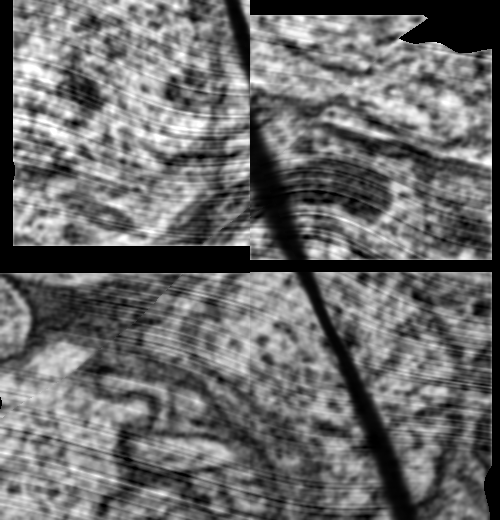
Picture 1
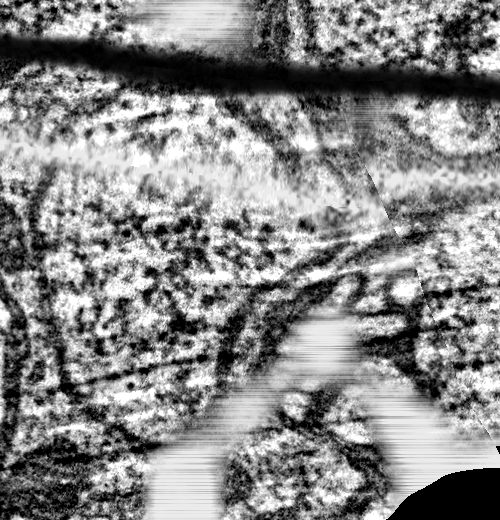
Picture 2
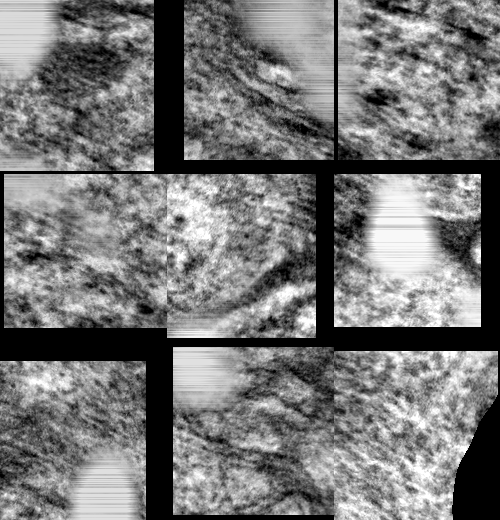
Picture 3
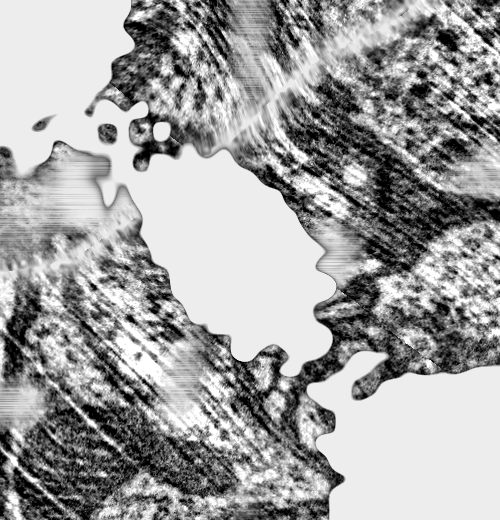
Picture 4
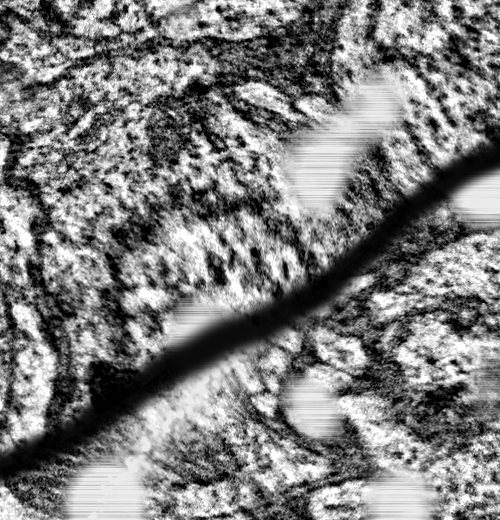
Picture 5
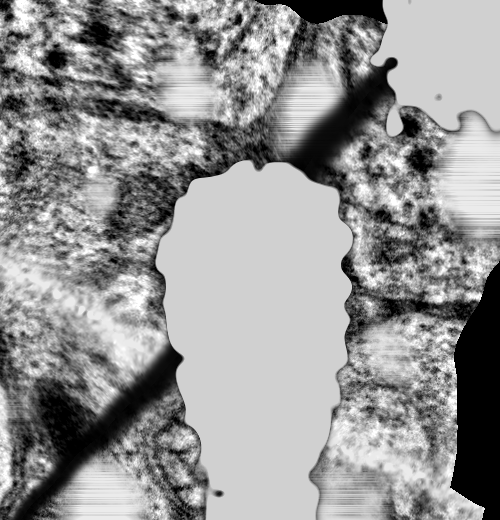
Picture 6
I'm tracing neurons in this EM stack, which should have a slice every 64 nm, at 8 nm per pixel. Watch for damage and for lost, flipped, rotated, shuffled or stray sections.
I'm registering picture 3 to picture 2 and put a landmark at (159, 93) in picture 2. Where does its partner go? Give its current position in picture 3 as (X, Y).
(123, 132)

